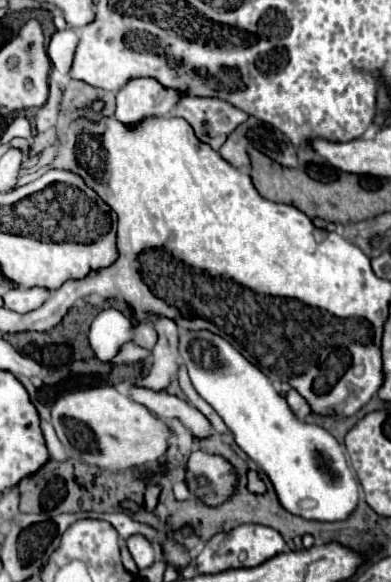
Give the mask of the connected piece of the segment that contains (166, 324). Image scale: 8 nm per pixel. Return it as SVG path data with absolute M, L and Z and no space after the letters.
M154 316L150 322L158 332L158 342L150 350L150 374L140 378L138 384L146 384L146 388L168 388L172 374L178 370L178 326L166 316Z

